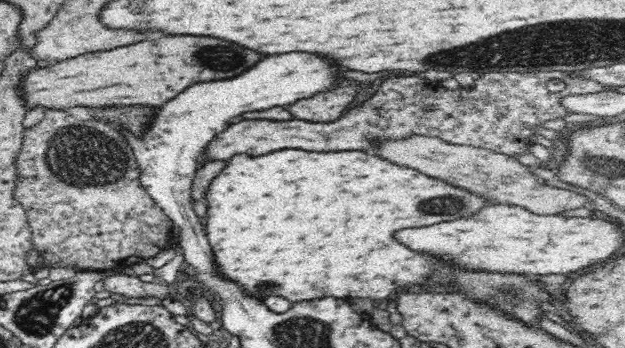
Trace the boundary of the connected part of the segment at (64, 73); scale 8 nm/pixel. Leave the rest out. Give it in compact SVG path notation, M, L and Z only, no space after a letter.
M163 36L157 40L139 42L133 46L121 46L117 50L83 54L79 58L63 60L53 66L47 66L47 68L35 68L23 80L22 92L24 92L24 100L29 110L35 107L66 111L74 107L93 108L95 106L98 109L123 106L123 104L165 104L193 84L235 78L235 76L243 74L245 70L249 70L251 66L255 66L261 58L263 58L263 54L259 54L255 50L249 50L235 42L225 42L219 38Z

